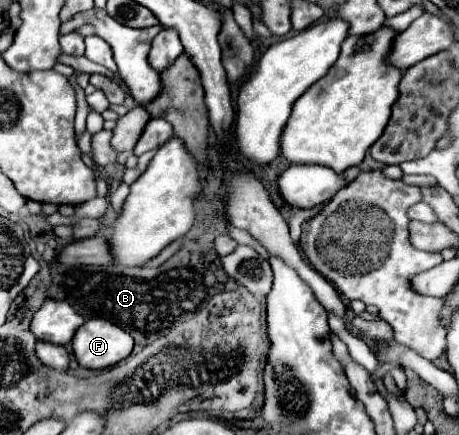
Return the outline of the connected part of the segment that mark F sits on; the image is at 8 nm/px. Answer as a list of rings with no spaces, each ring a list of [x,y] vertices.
[[[88,319],[74,335],[74,357],[82,367],[104,369],[116,365],[132,353],[132,337],[118,325],[104,319]]]

